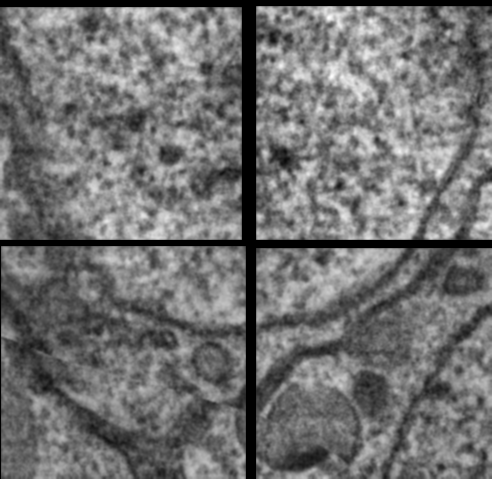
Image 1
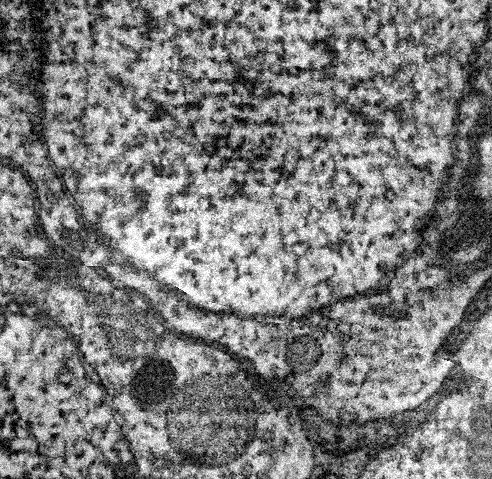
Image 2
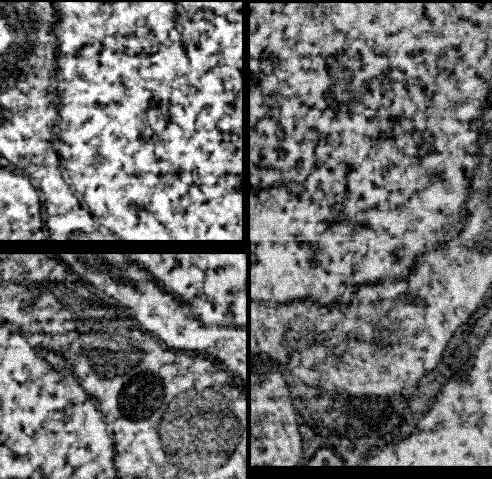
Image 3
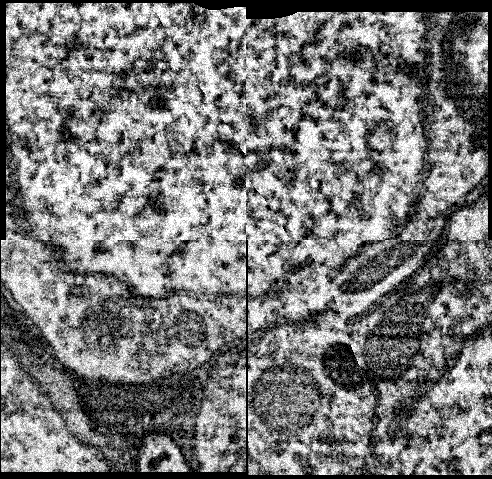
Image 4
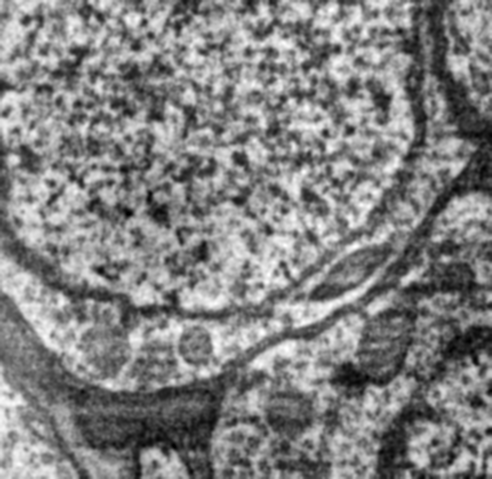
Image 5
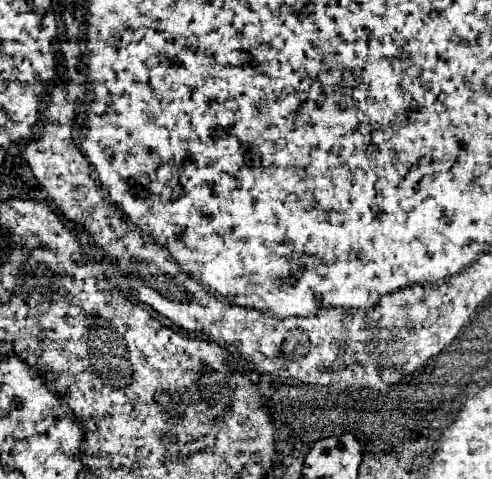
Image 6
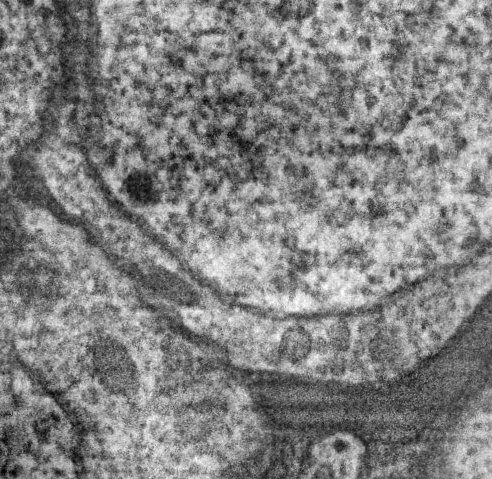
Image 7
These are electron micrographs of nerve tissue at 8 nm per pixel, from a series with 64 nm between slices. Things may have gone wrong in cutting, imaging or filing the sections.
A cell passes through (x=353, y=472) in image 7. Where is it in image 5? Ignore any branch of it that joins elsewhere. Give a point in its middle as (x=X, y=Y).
(x=162, y=473)

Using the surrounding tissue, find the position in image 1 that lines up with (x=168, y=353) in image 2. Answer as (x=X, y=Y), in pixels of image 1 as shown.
(x=354, y=363)

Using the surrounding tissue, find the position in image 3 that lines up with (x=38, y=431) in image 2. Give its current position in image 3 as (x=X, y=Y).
(x=26, y=442)

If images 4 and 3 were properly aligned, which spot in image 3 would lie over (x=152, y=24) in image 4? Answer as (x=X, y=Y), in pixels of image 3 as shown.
(x=342, y=35)

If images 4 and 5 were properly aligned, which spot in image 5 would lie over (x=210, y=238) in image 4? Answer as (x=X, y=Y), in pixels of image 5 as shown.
(x=211, y=247)

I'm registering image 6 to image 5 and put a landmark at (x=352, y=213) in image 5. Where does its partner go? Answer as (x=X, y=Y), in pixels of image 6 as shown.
(x=139, y=213)

